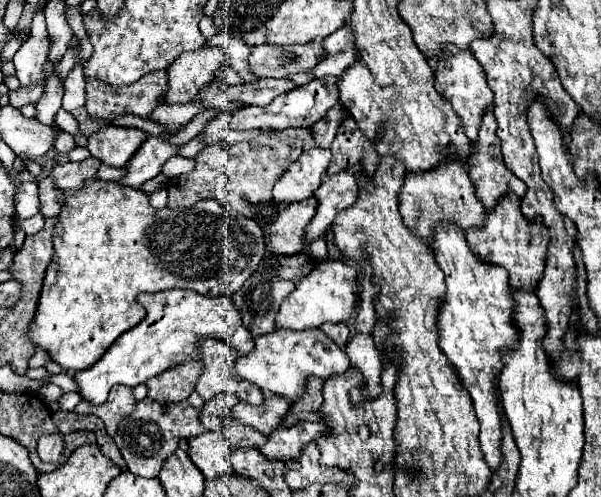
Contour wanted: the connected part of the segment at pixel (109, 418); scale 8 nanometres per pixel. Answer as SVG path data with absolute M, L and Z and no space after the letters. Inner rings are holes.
M114 385L110 389L110 397L102 405L92 405L92 403L86 403L86 399L82 399L74 411L82 415L100 417L106 425L108 435L114 435L118 429L118 423L134 411L134 405L136 401L132 397L132 389L126 385Z

